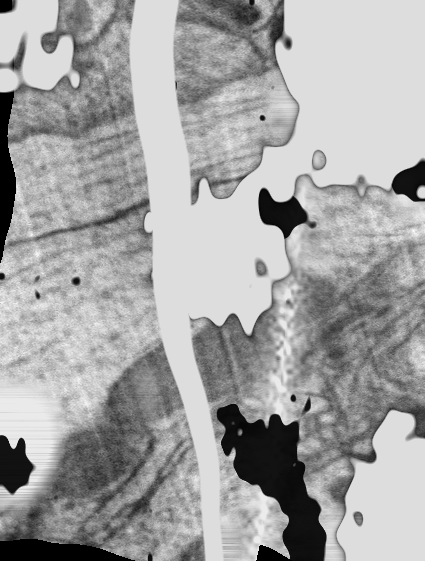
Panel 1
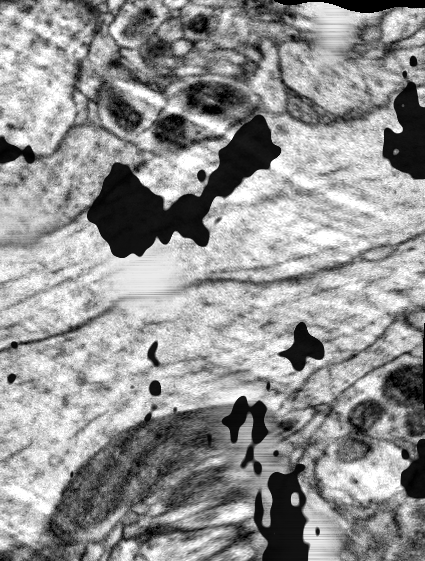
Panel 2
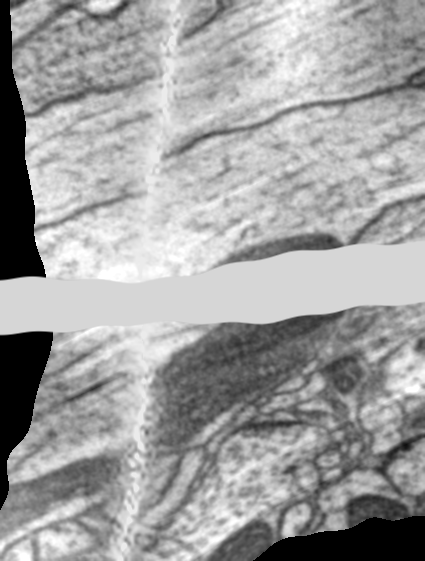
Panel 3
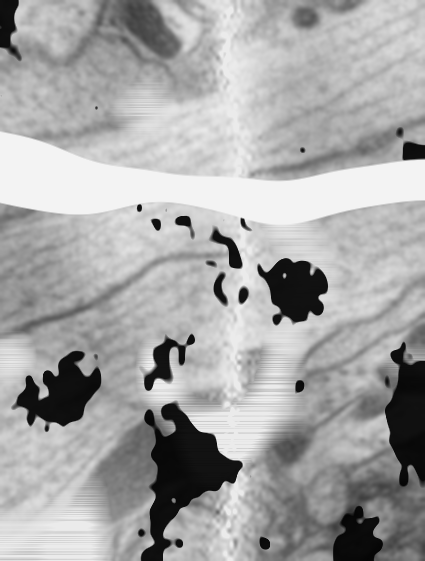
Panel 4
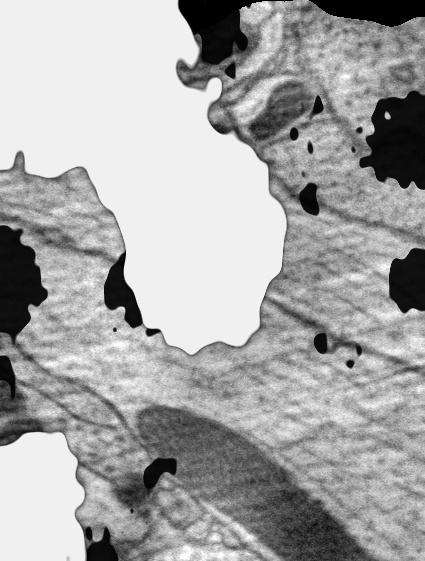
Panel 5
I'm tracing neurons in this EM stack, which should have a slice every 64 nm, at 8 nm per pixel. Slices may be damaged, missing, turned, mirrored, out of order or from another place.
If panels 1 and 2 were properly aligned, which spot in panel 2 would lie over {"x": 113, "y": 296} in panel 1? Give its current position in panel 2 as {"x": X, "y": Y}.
{"x": 70, "y": 402}

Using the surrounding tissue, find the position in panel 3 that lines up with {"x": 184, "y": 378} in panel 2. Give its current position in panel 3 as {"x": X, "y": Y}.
{"x": 272, "y": 204}

